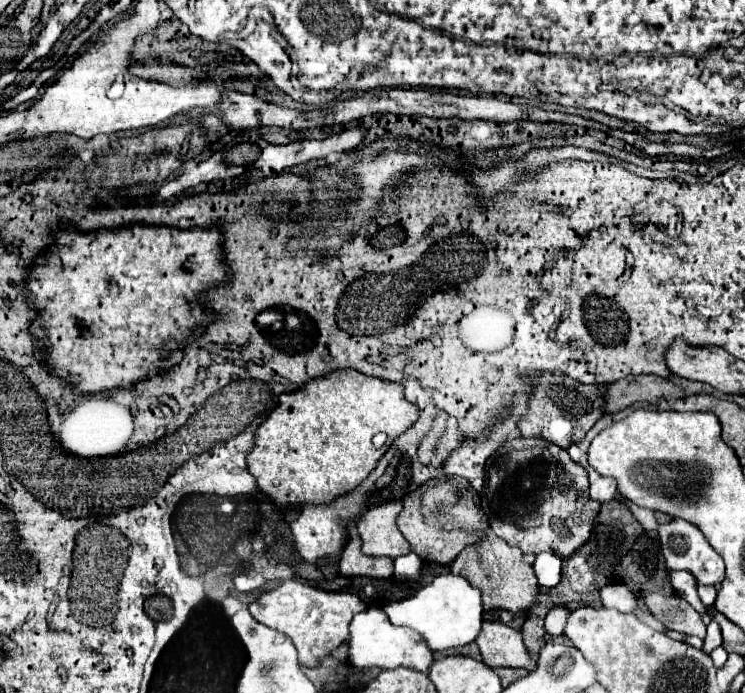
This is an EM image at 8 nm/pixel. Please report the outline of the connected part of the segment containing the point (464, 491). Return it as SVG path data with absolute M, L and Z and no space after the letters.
M439 477L423 483L403 499L403 511L397 517L397 527L409 541L411 551L423 561L449 565L467 545L485 539L489 517L473 499L471 483L461 477Z

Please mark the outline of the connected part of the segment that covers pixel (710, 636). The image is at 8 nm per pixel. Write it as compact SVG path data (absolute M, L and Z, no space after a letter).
M711 619L711 623L707 625L707 637L705 637L703 651L709 655L717 645L721 645L721 629L719 625L717 625L717 621Z

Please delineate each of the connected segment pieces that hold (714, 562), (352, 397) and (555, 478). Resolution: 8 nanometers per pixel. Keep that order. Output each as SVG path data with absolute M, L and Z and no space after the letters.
M673 519L659 527L659 537L661 537L661 551L663 551L667 567L671 571L685 569L695 575L699 585L717 585L725 579L725 563L723 563L721 555L715 549L711 549L711 545L703 537L703 533L693 523L683 521L683 519Z
M349 369L349 371L333 371L333 375L313 379L313 381L309 381L301 391L283 393L283 395L279 397L279 401L281 401L279 407L259 425L255 447L253 447L253 451L247 455L247 465L249 465L251 475L255 475L255 479L259 481L261 491L267 493L281 509L285 509L289 503L329 503L329 501L333 501L337 495L349 493L353 487L357 487L357 485L375 469L377 459L379 459L379 457L385 453L385 449L387 449L387 447L383 447L381 451L375 449L373 443L371 443L373 435L377 435L377 433L383 431L383 433L387 433L387 443L391 443L399 433L403 433L403 431L405 431L413 421L417 421L417 417L419 417L419 415L417 415L417 407L411 405L409 401L405 401L405 397L403 397L403 387L401 387L399 383L389 383L389 381L383 381L383 379L377 379L377 377L367 377L367 375L363 375L363 373L359 373L359 371L353 371L353 369Z
M517 437L501 445L485 465L485 499L491 509L491 529L523 553L549 551L567 559L589 541L599 503L589 499L589 479L565 449L539 437Z

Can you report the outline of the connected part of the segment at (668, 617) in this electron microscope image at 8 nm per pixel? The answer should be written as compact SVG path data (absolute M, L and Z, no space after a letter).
M649 593L645 595L643 601L651 611L651 615L659 619L667 629L679 631L685 635L697 635L701 639L705 637L705 625L701 621L701 615L683 597Z

